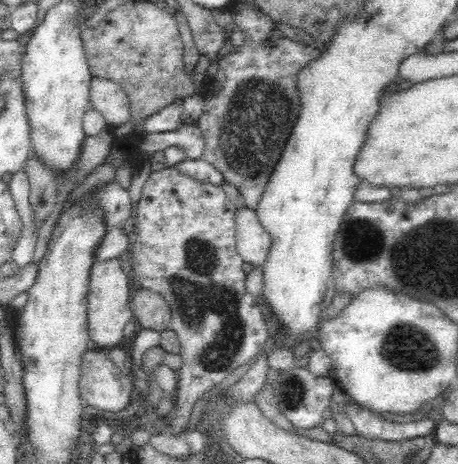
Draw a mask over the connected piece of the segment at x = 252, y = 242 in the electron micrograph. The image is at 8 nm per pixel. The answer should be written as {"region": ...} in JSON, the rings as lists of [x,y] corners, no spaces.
{"region":[[[248,207],[237,210],[235,216],[236,248],[240,258],[252,266],[263,266],[267,259],[271,238],[256,216]]]}

